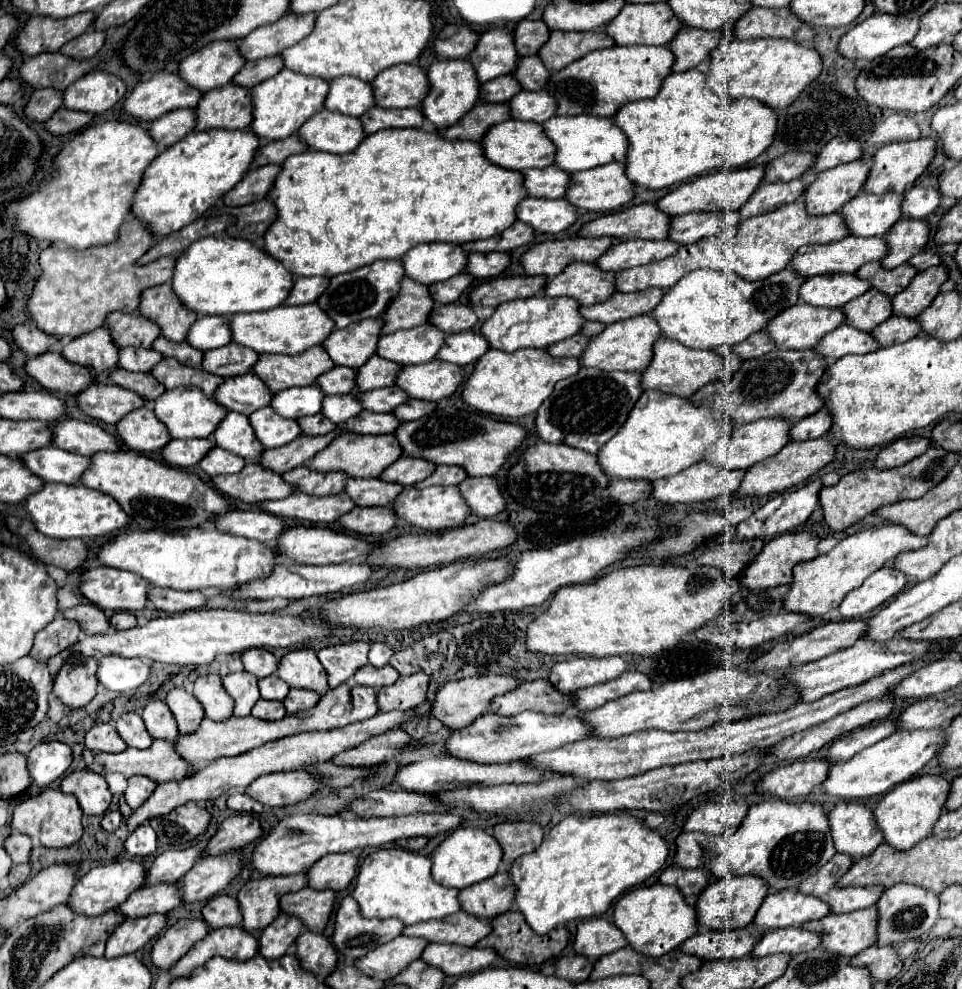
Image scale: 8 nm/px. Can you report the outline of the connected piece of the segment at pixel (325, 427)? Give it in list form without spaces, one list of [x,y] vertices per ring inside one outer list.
[[[318,413],[318,415],[312,415],[312,417],[304,417],[304,419],[300,419],[298,423],[300,423],[302,433],[308,435],[308,437],[326,435],[326,433],[330,433],[330,431],[336,427],[336,425],[332,425],[332,421],[328,421],[326,417],[320,417],[320,413]]]

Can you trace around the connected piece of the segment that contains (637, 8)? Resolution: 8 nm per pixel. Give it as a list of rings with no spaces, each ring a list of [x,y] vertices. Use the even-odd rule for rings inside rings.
[[[626,3],[622,11],[604,27],[604,33],[612,37],[616,45],[666,45],[672,39],[672,33],[680,27],[680,21],[672,15],[666,3]]]

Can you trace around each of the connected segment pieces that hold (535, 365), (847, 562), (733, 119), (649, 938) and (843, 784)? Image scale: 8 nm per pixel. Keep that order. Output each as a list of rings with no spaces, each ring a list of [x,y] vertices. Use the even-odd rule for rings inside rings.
[[[488,349],[474,367],[474,373],[466,379],[462,387],[462,401],[474,411],[496,415],[502,421],[516,421],[524,415],[534,413],[542,401],[552,393],[560,379],[576,375],[580,361],[550,357],[544,349],[520,349],[516,353],[504,353]]]
[[[878,525],[878,527],[868,527],[862,529],[844,541],[840,541],[830,553],[818,555],[810,561],[804,561],[796,565],[794,569],[794,583],[784,599],[784,607],[788,611],[798,611],[798,613],[808,613],[810,617],[824,617],[830,609],[836,609],[842,599],[856,587],[864,583],[866,577],[870,577],[874,571],[882,569],[888,561],[892,561],[896,555],[904,551],[914,551],[920,549],[928,543],[928,537],[912,533],[904,525]]]
[[[698,69],[670,73],[654,99],[626,103],[612,117],[614,125],[620,127],[628,137],[624,173],[634,185],[646,189],[664,189],[713,169],[736,169],[746,164],[746,161],[756,159],[772,143],[772,133],[776,133],[776,113],[770,107],[764,107],[758,99],[730,99],[712,95],[704,87],[704,79],[704,73]]]
[[[652,885],[652,887],[636,887],[622,895],[614,905],[612,923],[624,933],[628,945],[646,957],[662,957],[668,951],[682,945],[688,937],[696,933],[696,913],[690,907],[678,889],[666,885]]]
[[[932,729],[932,733],[894,733],[872,747],[856,753],[848,761],[834,763],[828,771],[828,777],[820,783],[820,793],[842,797],[842,799],[868,799],[884,795],[894,785],[900,785],[914,777],[930,759],[936,757],[942,747],[942,731]]]

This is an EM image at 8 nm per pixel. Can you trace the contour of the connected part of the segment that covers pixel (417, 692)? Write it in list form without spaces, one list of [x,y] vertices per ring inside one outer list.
[[[414,673],[400,677],[394,685],[378,689],[380,711],[410,711],[426,701],[430,677],[426,673]]]

